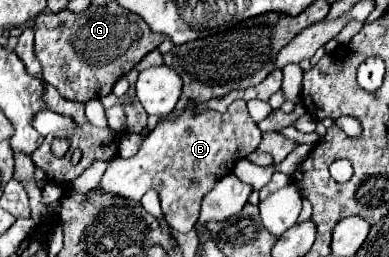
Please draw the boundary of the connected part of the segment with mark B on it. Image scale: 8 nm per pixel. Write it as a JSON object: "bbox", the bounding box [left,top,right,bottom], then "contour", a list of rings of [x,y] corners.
{"bbox":[97,100,261,232],"contour":[[[235,100],[225,114],[213,110],[195,114],[195,108],[189,106],[179,118],[159,122],[133,158],[111,160],[97,188],[135,202],[139,202],[141,196],[153,188],[159,192],[167,224],[179,232],[191,232],[199,218],[199,204],[213,188],[215,180],[227,176],[237,158],[241,160],[255,152],[259,142],[261,130],[249,116],[245,100]]]}

